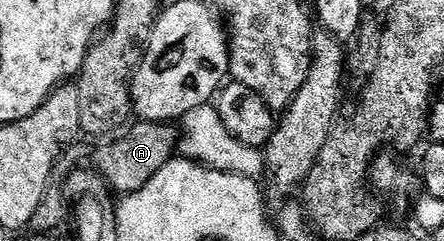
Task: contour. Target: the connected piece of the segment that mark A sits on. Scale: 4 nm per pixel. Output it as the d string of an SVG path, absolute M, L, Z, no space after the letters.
M138 121L127 126L117 137L103 142L106 144L99 149L93 166L106 180L111 192L118 194L119 191L119 196L125 197L144 189L144 185L148 185L148 181L152 181L152 177L156 177L156 173L175 158L179 132L172 128L170 123Z

